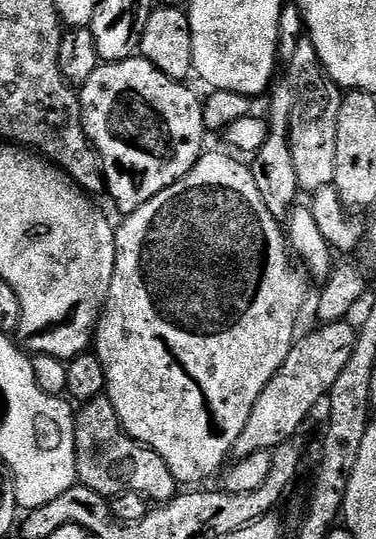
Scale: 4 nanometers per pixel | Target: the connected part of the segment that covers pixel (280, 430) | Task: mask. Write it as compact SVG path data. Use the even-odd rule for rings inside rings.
M348 320L321 323L314 333L306 337L298 336L294 340L283 367L275 371L271 383L263 387L263 395L255 399L255 407L251 407L251 419L247 419L247 427L243 427L239 439L235 439L233 444L234 458L246 457L264 449L272 451L297 435L309 412L320 401L322 404L326 400L335 379L339 379L339 371L347 367L347 359L351 359L351 351L355 351L357 329L349 324Z

